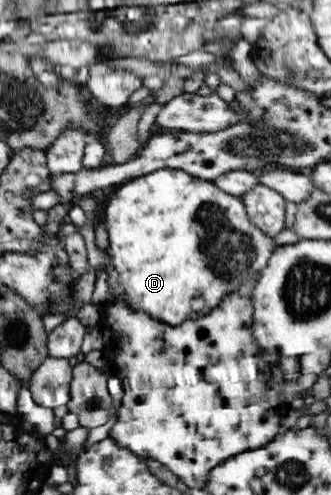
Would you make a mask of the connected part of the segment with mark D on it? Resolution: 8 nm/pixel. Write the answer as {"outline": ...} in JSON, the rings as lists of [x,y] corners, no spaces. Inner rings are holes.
{"outline":[[[172,168],[158,169],[126,183],[106,209],[106,223],[112,265],[120,275],[124,291],[130,295],[132,307],[171,326],[204,317],[220,305],[224,297],[236,294],[238,287],[252,275],[261,274],[278,247],[300,241],[291,229],[267,235],[266,231],[253,225],[238,197],[218,189],[213,181]]]}

